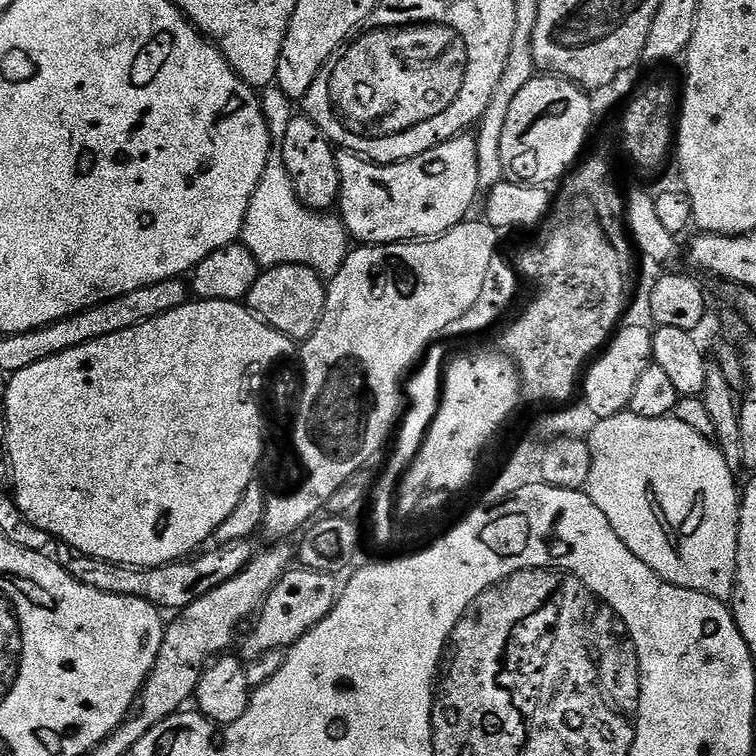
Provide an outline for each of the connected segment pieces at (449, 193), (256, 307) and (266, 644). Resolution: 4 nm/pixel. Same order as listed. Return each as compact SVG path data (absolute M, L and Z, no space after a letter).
M472 134L450 138L398 164L366 162L355 152L340 150L336 153L336 165L340 175L338 215L349 237L364 246L438 237L454 225L464 223L476 195L482 192L478 178L478 146Z
M278 266L265 268L260 277L250 286L250 294L246 301L249 312L260 317L264 323L276 328L293 342L303 342L312 335L324 313L324 303L328 293L325 281L306 266Z
M303 566L293 567L274 586L274 590L266 598L254 625L256 629L248 636L244 644L244 652L250 658L259 658L265 652L287 650L296 644L318 622L322 622L330 614L330 610L338 599L337 577L327 572L315 572Z

